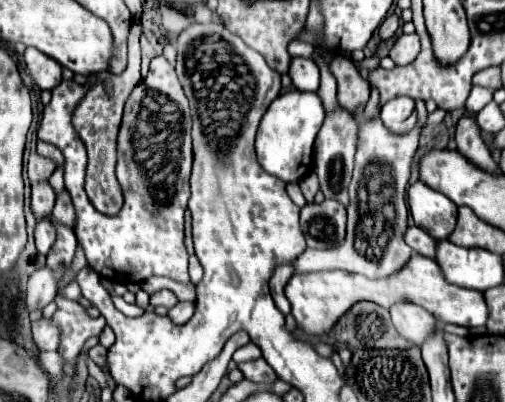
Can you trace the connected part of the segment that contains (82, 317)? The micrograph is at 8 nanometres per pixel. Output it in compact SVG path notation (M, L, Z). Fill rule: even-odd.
M57 296L57 312L53 314L51 322L61 330L61 342L59 342L59 354L75 366L75 360L81 352L81 346L89 336L99 336L105 318L91 318L87 310L77 300L67 300Z

